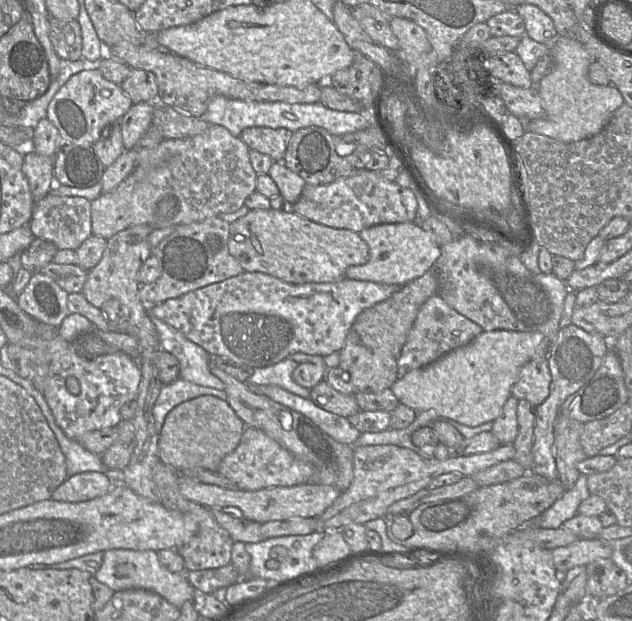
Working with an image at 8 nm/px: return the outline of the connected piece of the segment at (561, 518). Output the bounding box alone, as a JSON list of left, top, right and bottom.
[538,474,591,528]

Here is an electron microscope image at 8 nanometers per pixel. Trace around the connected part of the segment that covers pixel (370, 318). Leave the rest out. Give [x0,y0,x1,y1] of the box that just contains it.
[339,269,438,393]

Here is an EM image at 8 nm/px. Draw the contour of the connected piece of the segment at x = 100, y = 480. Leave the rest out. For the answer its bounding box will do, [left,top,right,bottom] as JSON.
[51,471,111,502]

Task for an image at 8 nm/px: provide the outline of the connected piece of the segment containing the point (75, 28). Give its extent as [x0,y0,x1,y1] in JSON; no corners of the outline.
[49,17,82,61]

